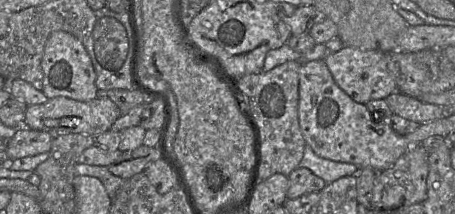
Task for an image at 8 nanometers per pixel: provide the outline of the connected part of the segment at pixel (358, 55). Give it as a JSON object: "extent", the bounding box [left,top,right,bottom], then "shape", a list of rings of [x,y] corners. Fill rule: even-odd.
{"extent":[325,46,397,105],"shape":[[[345,46],[337,52],[327,52],[325,63],[335,83],[355,102],[365,105],[372,100],[385,100],[397,91],[396,82],[388,70],[385,53],[379,50],[362,51]]]}

